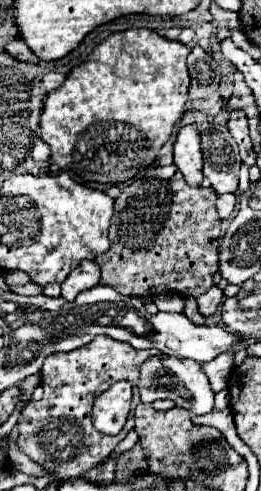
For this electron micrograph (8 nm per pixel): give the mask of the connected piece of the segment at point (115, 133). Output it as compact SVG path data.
M126 29L120 33L112 33L108 35L90 55L84 63L80 63L78 67L74 67L64 85L54 89L52 93L48 93L46 101L44 101L44 111L40 117L40 139L44 143L50 145L52 149L52 163L60 167L60 171L66 171L72 175L72 179L76 179L82 185L92 185L92 183L100 183L100 185L112 185L112 183L122 183L122 181L130 181L132 177L136 177L144 167L152 165L152 161L158 157L160 147L170 139L174 125L178 123L178 119L184 113L184 103L188 99L188 85L190 85L190 77L186 71L186 57L188 57L188 47L180 41L170 41L162 35L158 35L156 31L150 29Z

